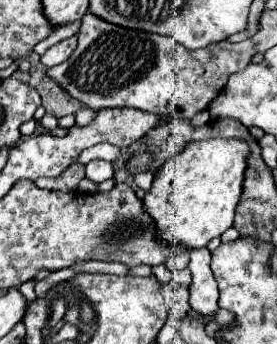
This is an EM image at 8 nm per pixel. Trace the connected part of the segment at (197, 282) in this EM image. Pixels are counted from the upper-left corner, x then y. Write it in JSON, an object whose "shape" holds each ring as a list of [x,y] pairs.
{"shape":[[[207,247],[203,249],[193,249],[189,251],[191,261],[189,261],[189,271],[191,271],[191,285],[189,285],[189,305],[193,311],[203,315],[205,319],[213,319],[217,313],[217,301],[219,301],[219,291],[217,283],[213,279],[213,271],[209,267],[211,253]]]}

